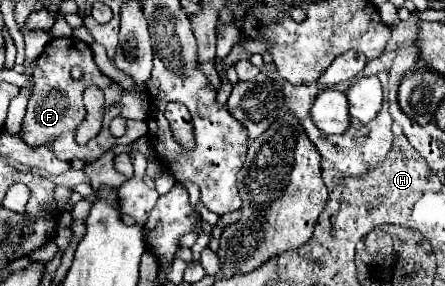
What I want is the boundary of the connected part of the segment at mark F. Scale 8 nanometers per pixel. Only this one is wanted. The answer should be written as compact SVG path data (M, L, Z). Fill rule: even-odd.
M53 38L49 40L49 44L45 46L43 54L37 60L37 70L33 72L35 78L35 86L33 86L33 94L29 98L27 104L27 114L23 118L21 124L21 138L23 142L31 148L39 148L47 144L53 144L54 154L59 160L65 162L73 162L75 158L83 160L83 162L93 162L97 160L105 150L113 148L115 144L133 144L137 138L141 138L143 134L147 134L147 124L145 122L137 122L137 120L127 120L127 132L121 138L113 138L109 132L109 124L113 118L117 118L121 114L119 110L119 100L121 100L121 86L117 82L113 82L111 78L107 78L95 64L93 60L93 52L89 48L89 44L77 40L77 38ZM79 66L83 72L81 80L73 80L71 78L71 68ZM95 84L105 92L105 118L103 118L103 128L101 132L89 140L87 144L77 144L75 140L75 130L81 126L81 122L85 120L85 106L83 106L83 90Z

